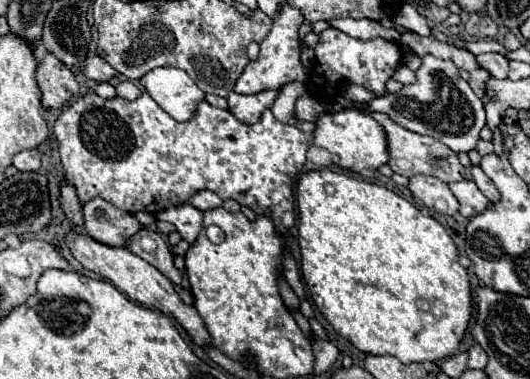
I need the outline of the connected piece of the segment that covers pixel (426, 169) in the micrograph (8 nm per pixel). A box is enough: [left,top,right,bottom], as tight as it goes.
[370,113,464,183]

